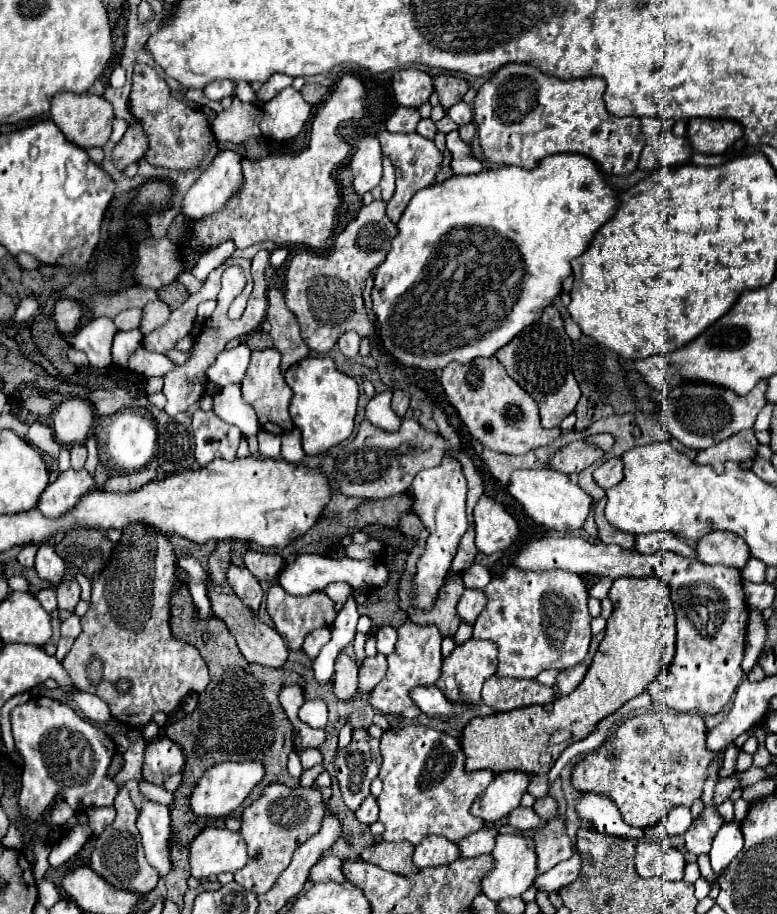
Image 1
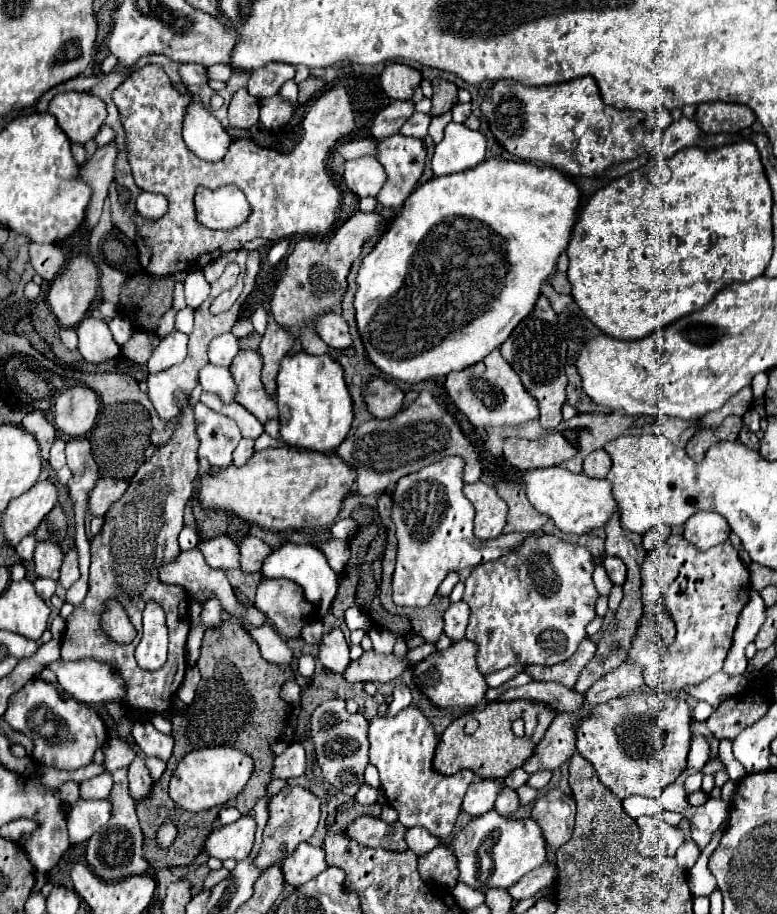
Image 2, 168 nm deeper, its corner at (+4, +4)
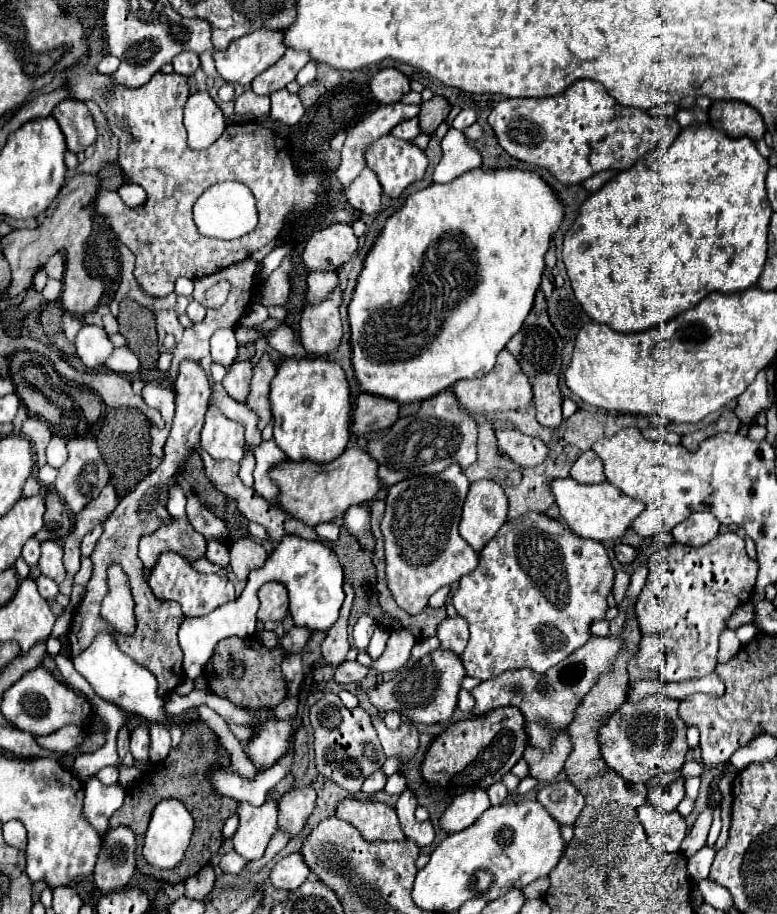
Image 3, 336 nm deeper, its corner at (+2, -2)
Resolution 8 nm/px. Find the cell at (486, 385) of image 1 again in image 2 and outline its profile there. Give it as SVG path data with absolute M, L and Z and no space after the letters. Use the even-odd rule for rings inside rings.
M498 350L490 352L482 362L470 368L464 368L460 372L450 372L446 378L446 392L458 406L458 410L464 412L466 418L478 428L518 426L538 418L536 398L526 392L518 374L512 370L508 362L502 360L502 354Z

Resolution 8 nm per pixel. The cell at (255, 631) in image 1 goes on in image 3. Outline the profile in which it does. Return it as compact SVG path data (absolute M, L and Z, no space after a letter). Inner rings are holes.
M172 520L172 524L162 526L158 534L150 538L142 538L140 560L144 562L146 572L152 572L158 558L170 550L192 564L194 560L206 558L206 540L198 532L194 532L188 520L186 522Z

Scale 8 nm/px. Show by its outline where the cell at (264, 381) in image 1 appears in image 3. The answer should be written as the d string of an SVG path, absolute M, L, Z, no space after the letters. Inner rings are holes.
M234 362L228 368L226 378L222 380L222 386L226 388L226 392L238 400L238 402L246 402L248 394L250 394L250 380L252 380L252 362Z

